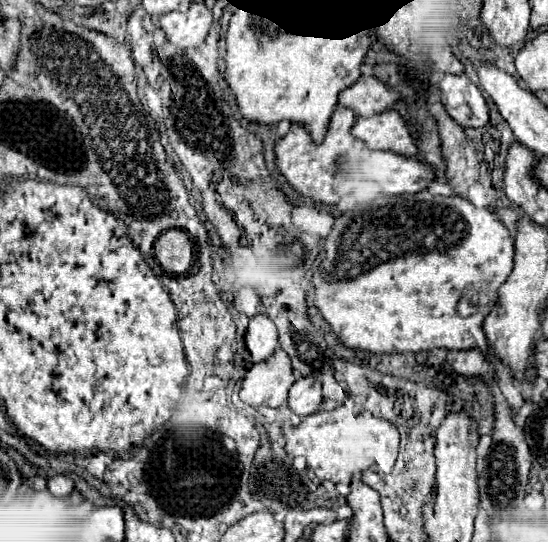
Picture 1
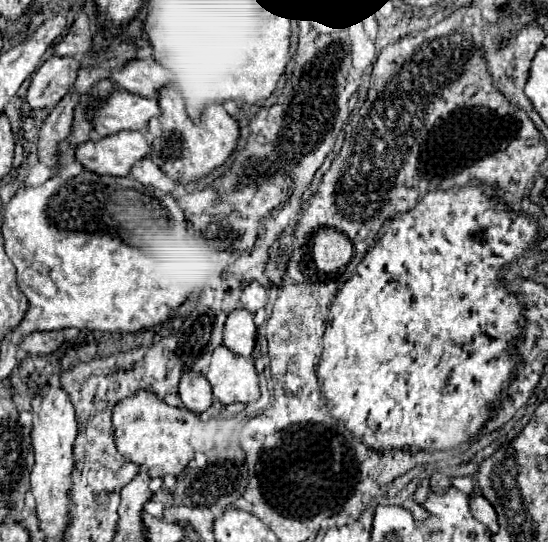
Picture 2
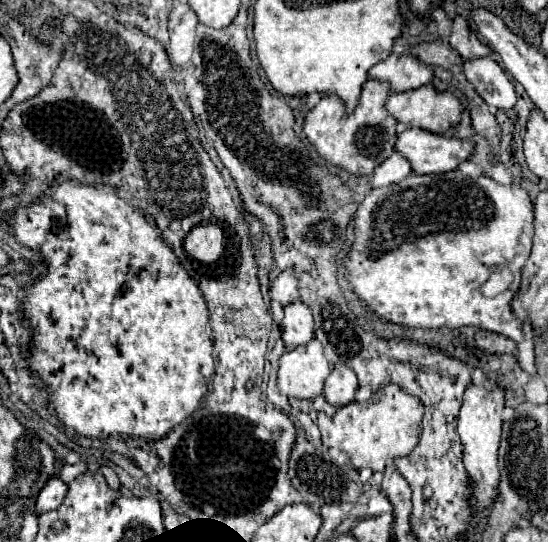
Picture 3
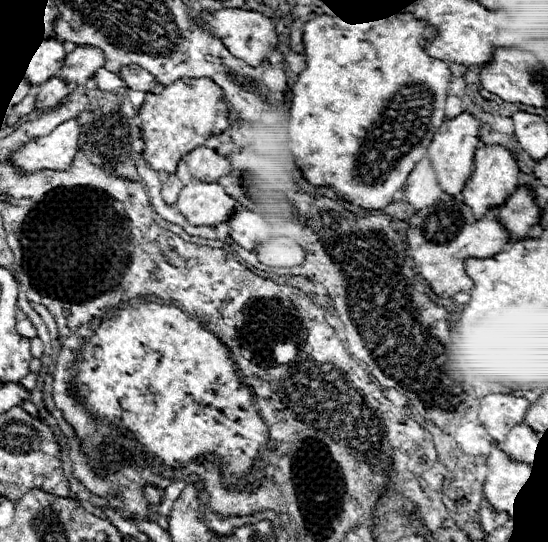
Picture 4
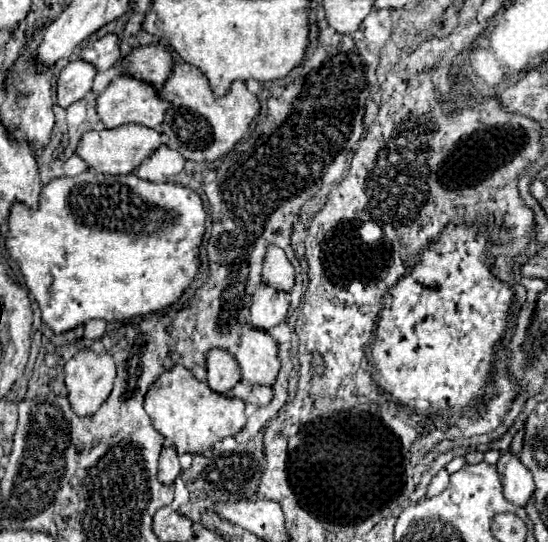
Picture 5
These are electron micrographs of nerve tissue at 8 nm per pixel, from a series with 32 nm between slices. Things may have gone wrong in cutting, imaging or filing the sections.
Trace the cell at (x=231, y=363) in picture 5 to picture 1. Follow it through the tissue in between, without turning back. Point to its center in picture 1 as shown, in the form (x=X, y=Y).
(x=305, y=398)

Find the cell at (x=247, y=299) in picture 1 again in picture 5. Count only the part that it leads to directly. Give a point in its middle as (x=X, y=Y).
(x=278, y=272)

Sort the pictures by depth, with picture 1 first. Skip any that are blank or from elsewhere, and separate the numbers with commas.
1, 2, 3, 4, 5

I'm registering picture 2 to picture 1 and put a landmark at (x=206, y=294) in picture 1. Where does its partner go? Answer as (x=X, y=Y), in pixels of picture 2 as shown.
(x=297, y=294)

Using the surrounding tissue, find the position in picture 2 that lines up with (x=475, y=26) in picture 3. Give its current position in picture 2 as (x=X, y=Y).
(x=67, y=27)

